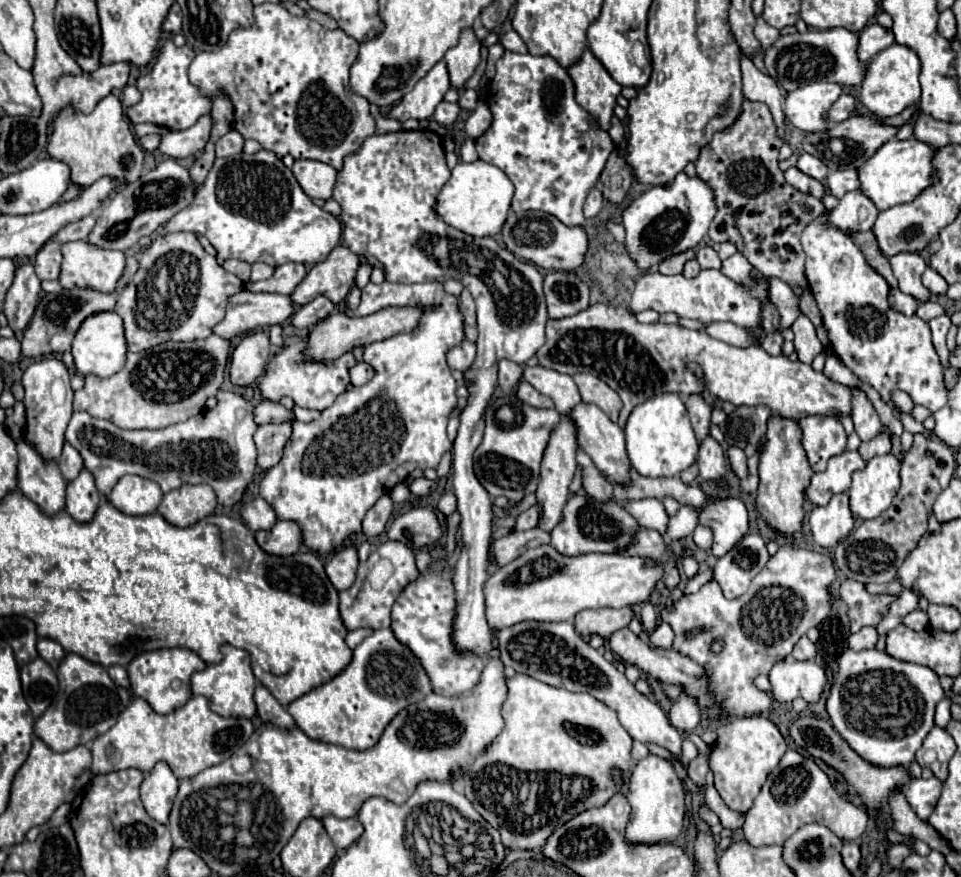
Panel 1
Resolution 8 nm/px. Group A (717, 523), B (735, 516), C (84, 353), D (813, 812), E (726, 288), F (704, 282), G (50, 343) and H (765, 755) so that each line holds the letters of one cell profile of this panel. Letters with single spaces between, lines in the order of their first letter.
A B
C
D
E F
G
H

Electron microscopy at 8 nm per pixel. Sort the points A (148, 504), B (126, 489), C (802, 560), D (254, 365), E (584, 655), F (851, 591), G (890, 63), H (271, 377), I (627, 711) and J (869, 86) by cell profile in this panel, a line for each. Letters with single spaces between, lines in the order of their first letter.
A B
C
D
E I
F
G J
H

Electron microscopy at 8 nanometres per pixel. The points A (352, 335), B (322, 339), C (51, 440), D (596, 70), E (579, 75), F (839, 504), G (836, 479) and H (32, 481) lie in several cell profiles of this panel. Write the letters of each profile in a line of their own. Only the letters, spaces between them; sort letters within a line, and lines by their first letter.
A B
C
D E
F
G
H

